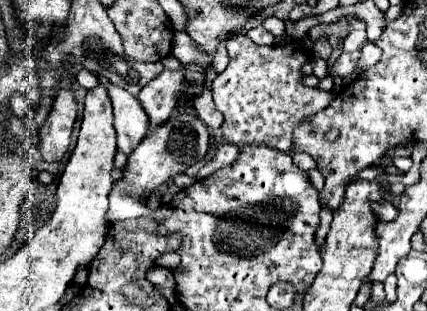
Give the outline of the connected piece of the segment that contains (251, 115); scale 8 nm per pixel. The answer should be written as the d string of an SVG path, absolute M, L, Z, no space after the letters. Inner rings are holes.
M244 34L228 38L228 54L230 64L212 82L216 108L224 114L222 138L236 146L264 144L280 152L292 152L294 128L336 98L334 90L302 84L302 66L312 60L312 54L300 40L290 40L282 46L258 46Z

